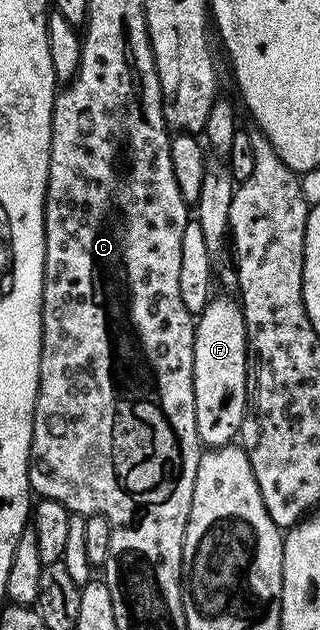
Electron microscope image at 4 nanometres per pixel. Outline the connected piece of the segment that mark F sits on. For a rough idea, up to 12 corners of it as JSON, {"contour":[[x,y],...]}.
{"contour":[[226,294],[194,326],[198,439],[222,448],[246,413],[246,323]]}

